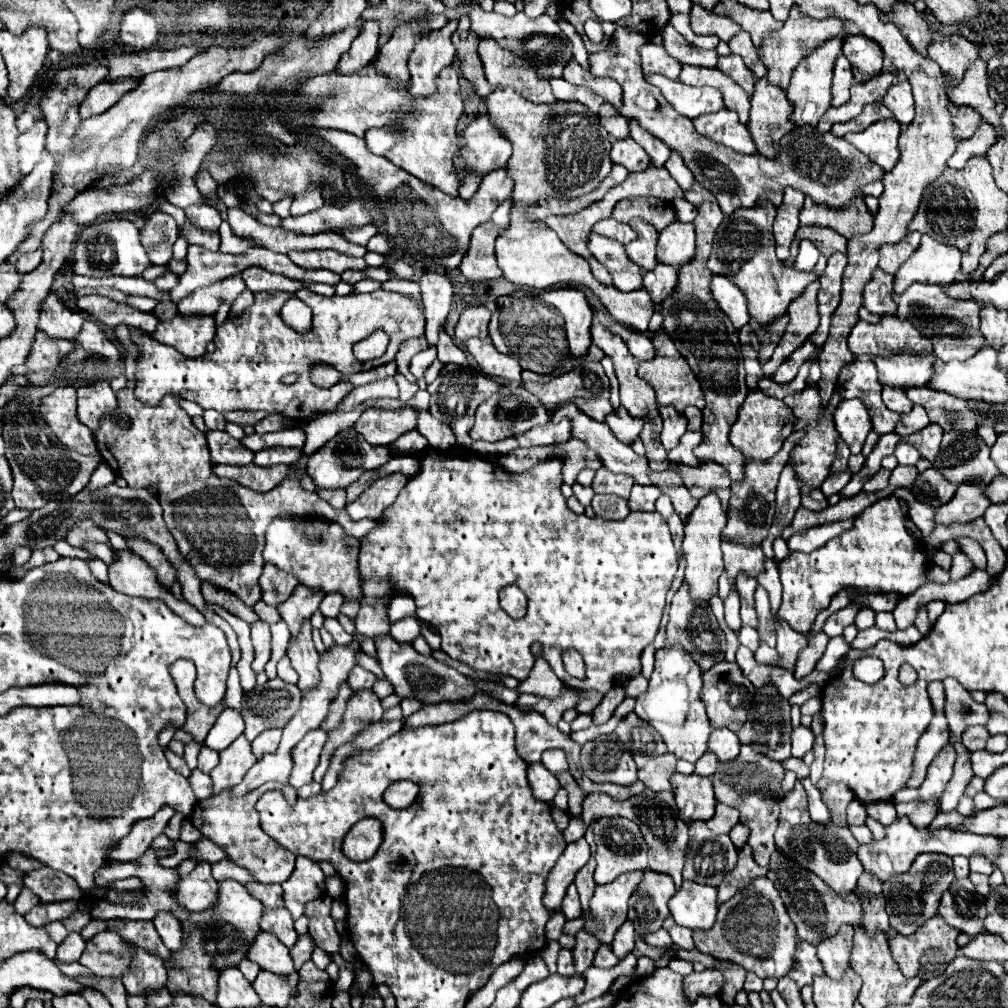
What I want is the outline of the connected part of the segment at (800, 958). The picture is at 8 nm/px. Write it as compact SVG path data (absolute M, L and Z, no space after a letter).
M799 940L797 952L795 952L795 964L787 976L795 980L797 986L807 986L813 982L813 976L823 976L823 974L825 972L823 972L821 960L817 958L815 946L803 944L803 940Z

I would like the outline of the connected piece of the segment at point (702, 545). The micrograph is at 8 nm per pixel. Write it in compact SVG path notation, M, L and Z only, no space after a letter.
M709 492L703 496L691 512L689 522L685 526L685 540L683 540L683 550L687 558L687 570L685 570L685 582L689 584L689 596L691 598L701 598L709 602L713 594L717 594L717 580L723 572L723 554L721 554L721 532L727 524L727 516L719 504L719 498L715 492Z

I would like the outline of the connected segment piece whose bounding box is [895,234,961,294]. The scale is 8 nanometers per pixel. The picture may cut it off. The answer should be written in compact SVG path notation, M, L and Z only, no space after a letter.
M923 236L915 256L895 272L895 294L903 294L913 282L951 284L961 270L961 252L955 246L945 246L931 236Z

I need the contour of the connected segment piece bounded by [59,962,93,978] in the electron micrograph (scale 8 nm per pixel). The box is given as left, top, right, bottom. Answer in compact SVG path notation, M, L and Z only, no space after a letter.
M75 962L75 964L59 964L59 968L61 968L61 972L63 972L63 974L67 974L67 976L71 976L71 978L75 978L75 976L79 976L79 974L93 976L93 974L91 974L91 972L87 972L79 962Z

